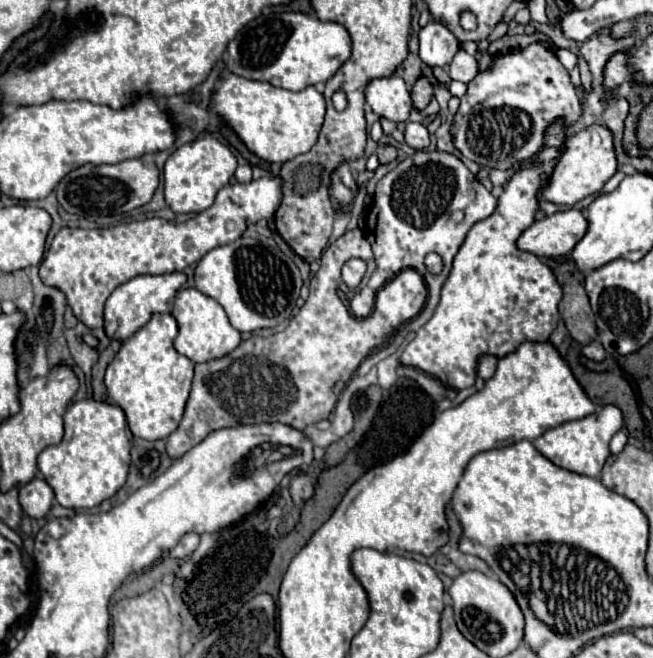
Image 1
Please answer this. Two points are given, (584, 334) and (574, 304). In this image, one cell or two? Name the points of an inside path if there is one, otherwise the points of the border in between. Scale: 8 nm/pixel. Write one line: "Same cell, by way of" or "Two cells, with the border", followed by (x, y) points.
Same cell, by way of (577, 319)

